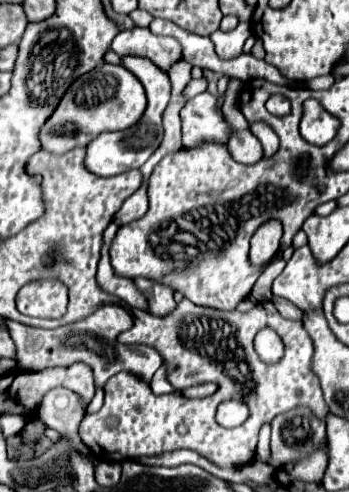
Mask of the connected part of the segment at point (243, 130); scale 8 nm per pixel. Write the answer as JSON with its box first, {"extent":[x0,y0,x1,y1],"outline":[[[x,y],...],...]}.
{"extent":[222,79,263,165],"outline":[[[231,79],[229,87],[224,93],[222,111],[227,117],[227,123],[229,123],[232,130],[227,149],[231,151],[231,157],[237,163],[253,165],[263,157],[263,147],[261,147],[259,139],[249,131],[249,123],[247,123],[247,119],[243,117],[243,113],[237,107],[239,89],[241,89],[241,81]]]}

